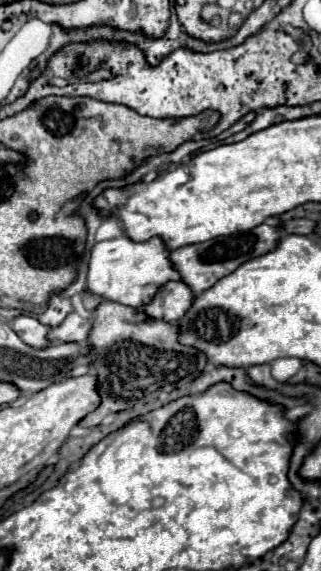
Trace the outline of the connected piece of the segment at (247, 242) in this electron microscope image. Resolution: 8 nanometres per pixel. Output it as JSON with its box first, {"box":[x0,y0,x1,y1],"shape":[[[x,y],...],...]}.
{"box":[171,224,283,294],"shape":[[[259,224],[253,230],[247,232],[237,232],[231,236],[221,236],[215,240],[207,240],[203,244],[191,244],[191,246],[183,246],[171,252],[171,260],[175,264],[175,268],[181,272],[183,282],[189,284],[189,288],[199,294],[211,286],[215,286],[223,276],[229,276],[231,272],[235,272],[235,268],[239,268],[239,264],[245,264],[247,260],[259,258],[271,250],[277,248],[279,240],[283,236],[283,228],[281,226],[269,226],[269,224]]]}

